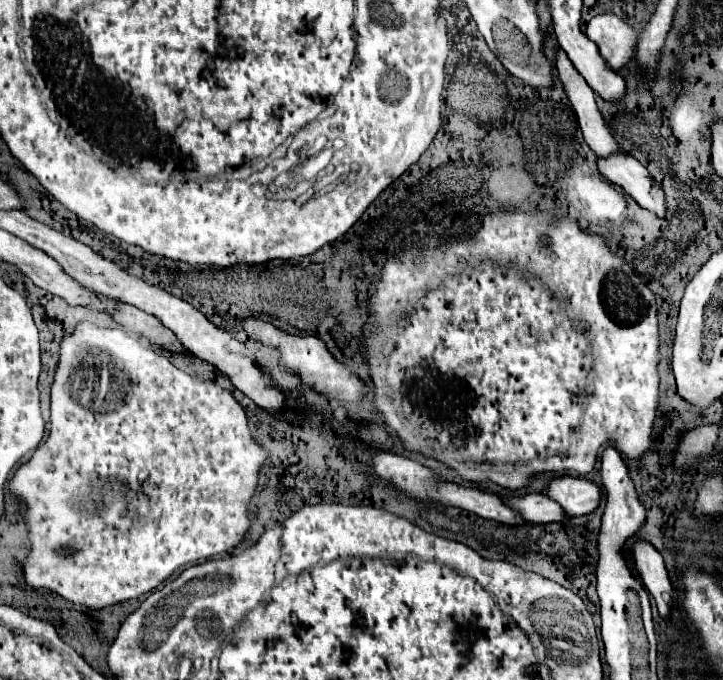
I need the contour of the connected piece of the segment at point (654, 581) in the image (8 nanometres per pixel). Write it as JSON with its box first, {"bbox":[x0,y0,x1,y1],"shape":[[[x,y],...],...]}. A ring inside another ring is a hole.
{"bbox":[633,541,673,617],"shape":[[[637,541],[633,545],[633,563],[635,569],[647,587],[647,591],[655,597],[657,609],[661,617],[669,617],[669,603],[673,597],[673,587],[663,563],[663,557],[655,547],[651,547],[649,541]]]}

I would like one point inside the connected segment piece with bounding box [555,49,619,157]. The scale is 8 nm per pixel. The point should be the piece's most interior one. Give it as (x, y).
(595, 131)

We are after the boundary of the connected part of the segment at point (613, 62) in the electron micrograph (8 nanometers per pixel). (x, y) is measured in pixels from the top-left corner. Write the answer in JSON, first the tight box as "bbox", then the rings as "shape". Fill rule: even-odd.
{"bbox":[587,15,637,69],"shape":[[[597,15],[587,23],[587,37],[597,45],[601,57],[611,69],[629,63],[637,43],[635,31],[615,15]]]}

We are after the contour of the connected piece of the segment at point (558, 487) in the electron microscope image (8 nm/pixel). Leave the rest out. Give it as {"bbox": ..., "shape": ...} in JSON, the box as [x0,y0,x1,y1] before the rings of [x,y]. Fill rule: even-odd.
{"bbox":[545,475,599,515],"shape":[[[557,475],[547,481],[545,497],[559,501],[567,515],[587,515],[599,505],[599,487],[581,477]]]}

